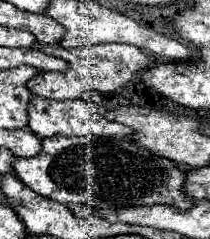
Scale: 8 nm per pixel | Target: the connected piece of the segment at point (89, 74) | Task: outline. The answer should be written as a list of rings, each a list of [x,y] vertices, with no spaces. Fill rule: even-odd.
[[[34,43],[32,49],[42,49],[44,53],[54,53],[54,57],[62,57],[64,61],[72,63],[66,71],[40,71],[32,77],[26,87],[40,97],[46,99],[78,99],[84,91],[96,89],[98,93],[114,93],[116,89],[124,87],[140,69],[146,69],[148,55],[134,45],[118,45],[118,43],[104,43],[104,45],[86,45],[78,49],[64,49],[58,45],[40,45]]]

